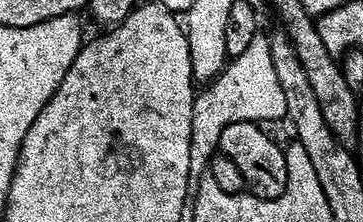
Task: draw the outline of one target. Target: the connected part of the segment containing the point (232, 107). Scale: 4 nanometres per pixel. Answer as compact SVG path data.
M259 35L243 55L232 58L229 70L206 93L198 92L193 103L191 123L191 171L200 179L210 172L211 162L218 156L223 131L235 123L266 123L289 117L287 95L283 95L283 83L275 75L275 63L271 59L270 38Z

